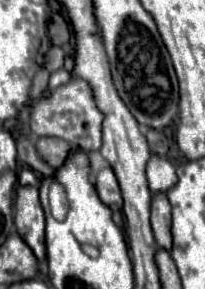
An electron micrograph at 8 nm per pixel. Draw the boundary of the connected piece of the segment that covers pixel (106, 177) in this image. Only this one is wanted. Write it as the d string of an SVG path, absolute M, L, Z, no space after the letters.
M104 167L98 177L96 177L96 193L102 203L110 205L110 209L120 209L122 207L122 195L120 195L120 185L116 179L116 173L112 167Z

